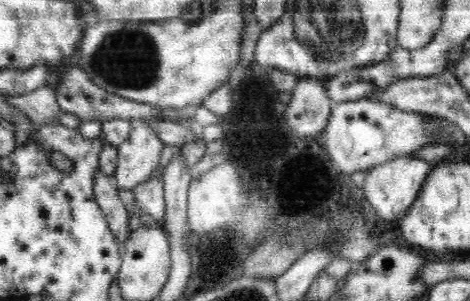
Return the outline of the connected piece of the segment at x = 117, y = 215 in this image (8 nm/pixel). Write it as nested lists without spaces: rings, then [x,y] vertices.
[[[99,169],[94,184],[94,193],[96,202],[100,205],[104,218],[108,221],[109,230],[116,237],[116,242],[127,242],[126,238],[131,238],[132,230],[128,227],[127,207],[122,203],[118,195],[118,187],[112,177],[104,175]]]

